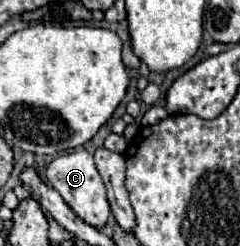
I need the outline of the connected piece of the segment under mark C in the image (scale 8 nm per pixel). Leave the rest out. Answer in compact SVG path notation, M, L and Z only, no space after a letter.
M76 150L64 156L54 158L48 166L46 166L46 178L50 182L50 186L66 200L66 204L74 210L74 214L78 218L82 218L86 224L94 226L94 228L102 228L108 222L110 216L110 204L106 198L106 186L96 170L94 158L86 152L86 150Z

